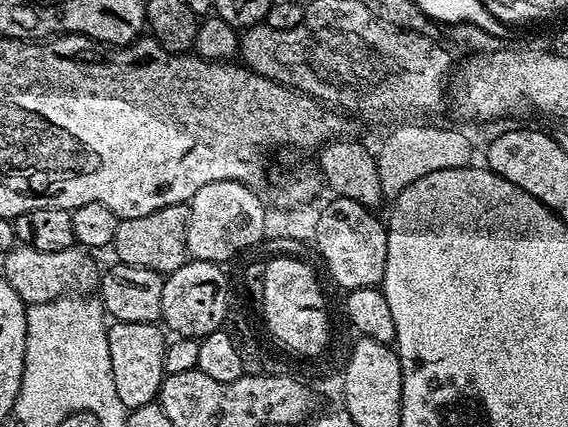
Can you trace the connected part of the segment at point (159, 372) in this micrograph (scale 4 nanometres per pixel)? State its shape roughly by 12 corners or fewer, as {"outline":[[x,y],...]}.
{"outline":[[158,323],[107,326],[127,409],[155,402],[168,339]]}

